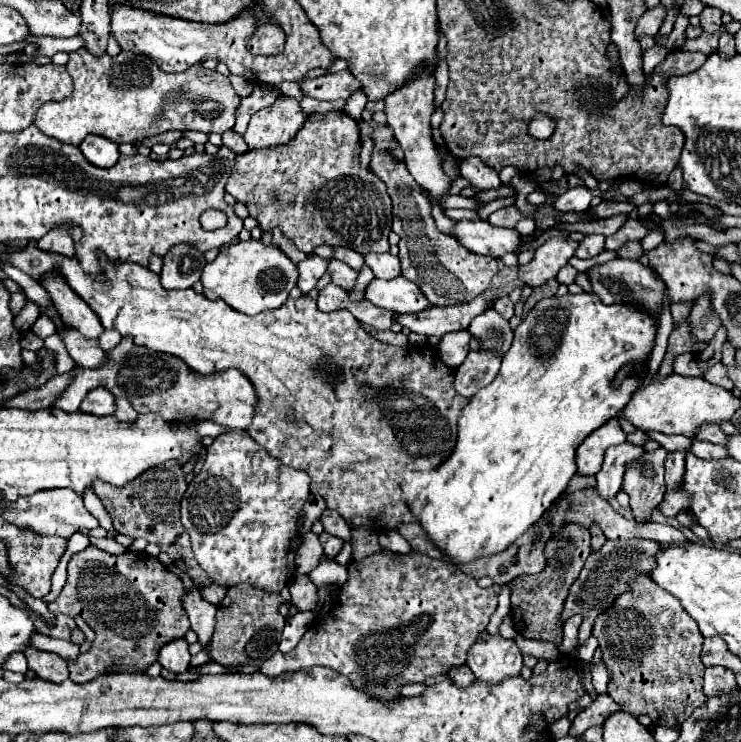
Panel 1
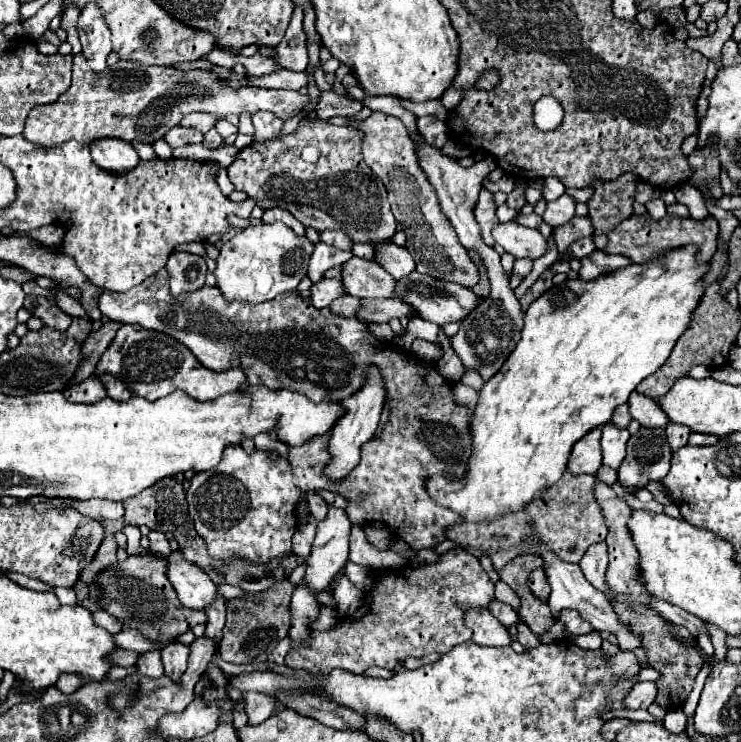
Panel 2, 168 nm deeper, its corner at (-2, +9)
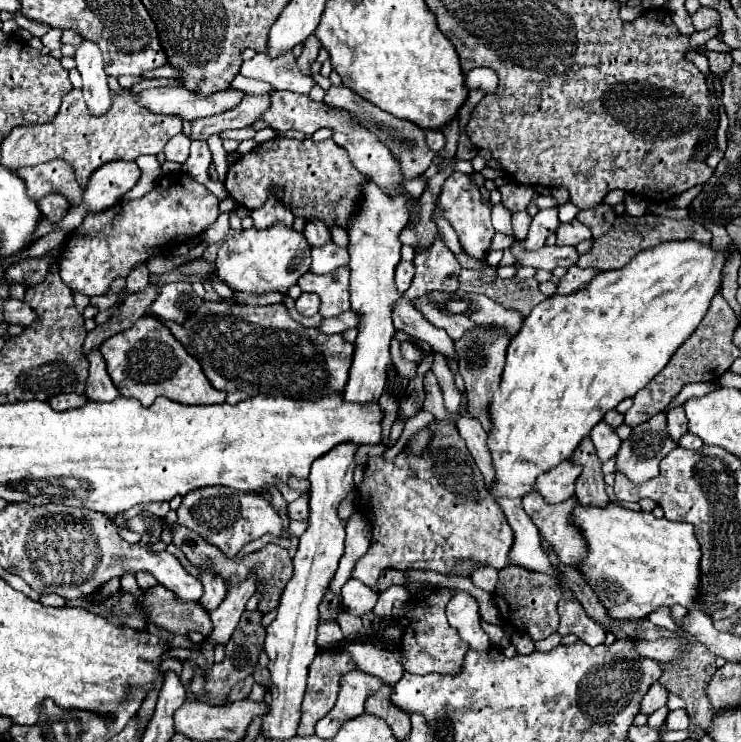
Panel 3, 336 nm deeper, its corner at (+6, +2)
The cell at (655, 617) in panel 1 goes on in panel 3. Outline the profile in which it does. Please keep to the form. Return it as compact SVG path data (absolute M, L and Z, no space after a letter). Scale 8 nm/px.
M584 439L578 449L572 453L572 459L582 465L582 473L576 479L576 499L582 505L594 505L594 507L606 507L610 503L604 487L604 475L602 475L602 463L598 461L598 455L594 451L594 445L590 439Z

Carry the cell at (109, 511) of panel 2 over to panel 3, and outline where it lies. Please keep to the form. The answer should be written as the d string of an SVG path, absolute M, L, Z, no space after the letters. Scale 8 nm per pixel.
M164 501L148 503L147 505L146 504L136 505L134 506L134 509L128 509L128 511L126 511L126 513L122 513L122 515L124 515L126 519L128 519L128 517L136 517L136 515L138 515L140 511L147 511L150 514L155 514L156 516L159 517L165 517L169 510L170 510L169 502Z

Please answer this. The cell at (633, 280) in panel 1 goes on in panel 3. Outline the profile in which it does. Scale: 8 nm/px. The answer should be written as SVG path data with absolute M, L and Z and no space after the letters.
M574 265L574 267L570 267L568 271L566 271L566 275L558 281L558 291L556 293L574 293L574 291L578 291L582 285L586 285L586 283L590 283L596 275L598 275L600 271L598 269L592 269L592 267L588 267L588 269L582 269L582 267L578 267L578 265Z

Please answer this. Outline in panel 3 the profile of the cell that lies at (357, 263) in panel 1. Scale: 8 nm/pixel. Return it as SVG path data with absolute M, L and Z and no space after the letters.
M306 223L304 227L304 235L310 243L310 247L322 247L328 241L332 241L330 231L324 227L324 223Z

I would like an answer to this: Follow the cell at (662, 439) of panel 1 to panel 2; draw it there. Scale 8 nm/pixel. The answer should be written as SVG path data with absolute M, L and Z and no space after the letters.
M632 392L630 394L630 400L628 400L628 406L630 406L630 414L634 420L638 420L642 426L648 426L648 428L666 428L666 424L670 422L662 410L660 404L656 404L654 400L638 394L638 392Z

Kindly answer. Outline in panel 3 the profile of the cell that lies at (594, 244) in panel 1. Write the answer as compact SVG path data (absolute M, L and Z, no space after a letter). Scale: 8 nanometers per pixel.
M514 239L510 245L512 255L516 257L516 265L522 267L534 267L534 269L546 269L552 271L556 267L572 267L578 263L578 251L576 247L540 247L538 251L530 251L524 247L524 241Z

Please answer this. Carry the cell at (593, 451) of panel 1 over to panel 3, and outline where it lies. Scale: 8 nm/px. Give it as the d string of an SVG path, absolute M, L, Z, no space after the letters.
M566 459L564 463L552 467L550 471L546 471L538 477L536 491L548 503L560 503L560 501L568 499L570 495L574 495L574 485L576 485L576 479L580 473L582 473L582 467L576 461Z

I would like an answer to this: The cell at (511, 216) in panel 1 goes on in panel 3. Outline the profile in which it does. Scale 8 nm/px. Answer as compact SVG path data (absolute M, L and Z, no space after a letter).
M514 181L500 185L498 191L502 195L502 205L512 213L524 211L532 201L532 193L534 193L532 187L522 187L520 183L514 183Z

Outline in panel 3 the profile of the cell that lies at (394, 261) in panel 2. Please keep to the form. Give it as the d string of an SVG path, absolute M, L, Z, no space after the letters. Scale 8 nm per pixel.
M400 261L396 265L396 273L394 273L394 283L396 283L396 289L400 293L404 293L408 287L410 287L410 281L414 277L414 265L410 261Z

